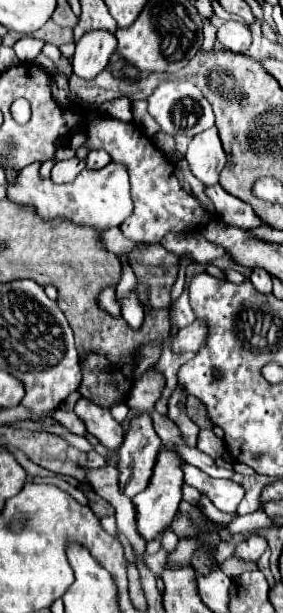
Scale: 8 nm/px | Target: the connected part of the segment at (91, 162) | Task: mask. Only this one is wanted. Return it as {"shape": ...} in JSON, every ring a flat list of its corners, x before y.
{"shape":[[90,150,90,154,86,156,86,168,90,168,90,170,104,168,108,162,110,162,110,156,104,150]]}

